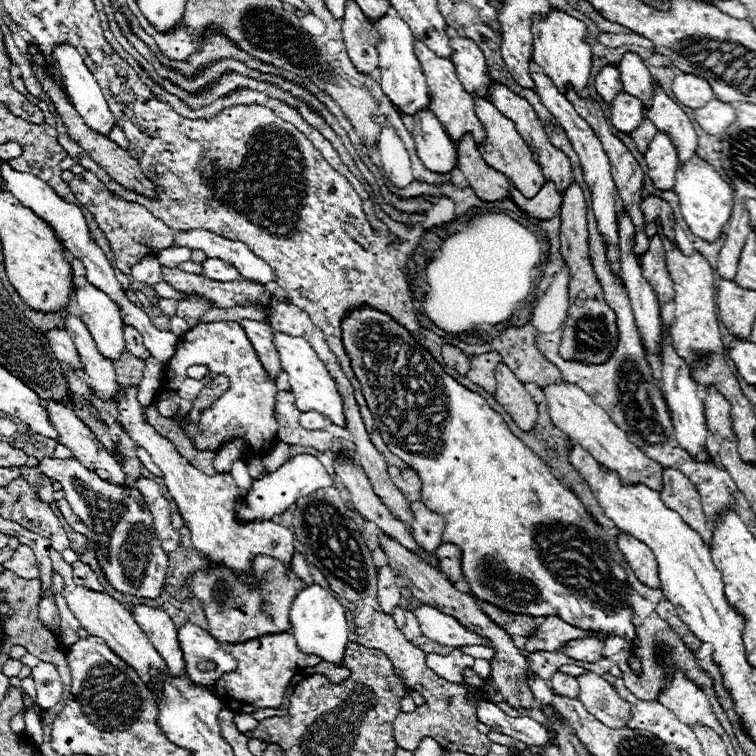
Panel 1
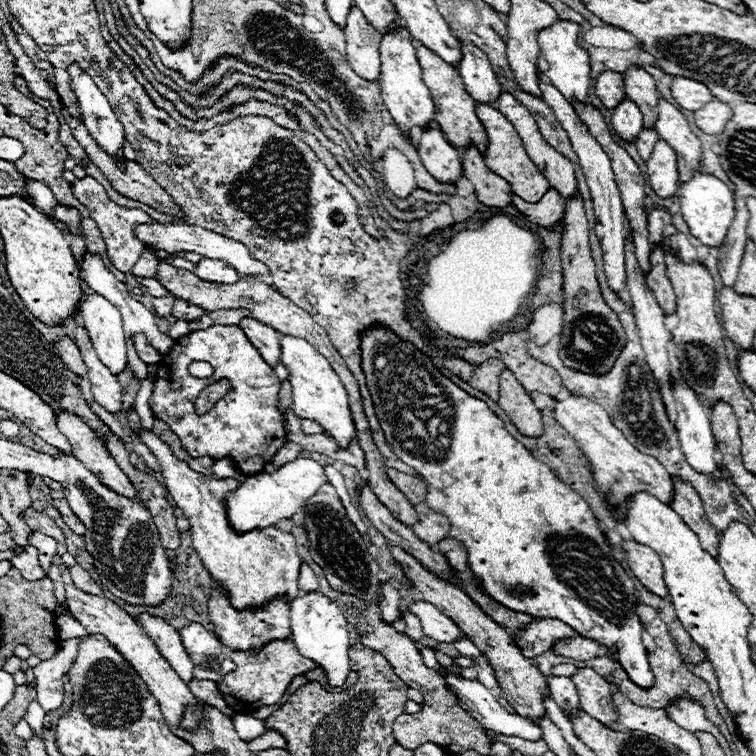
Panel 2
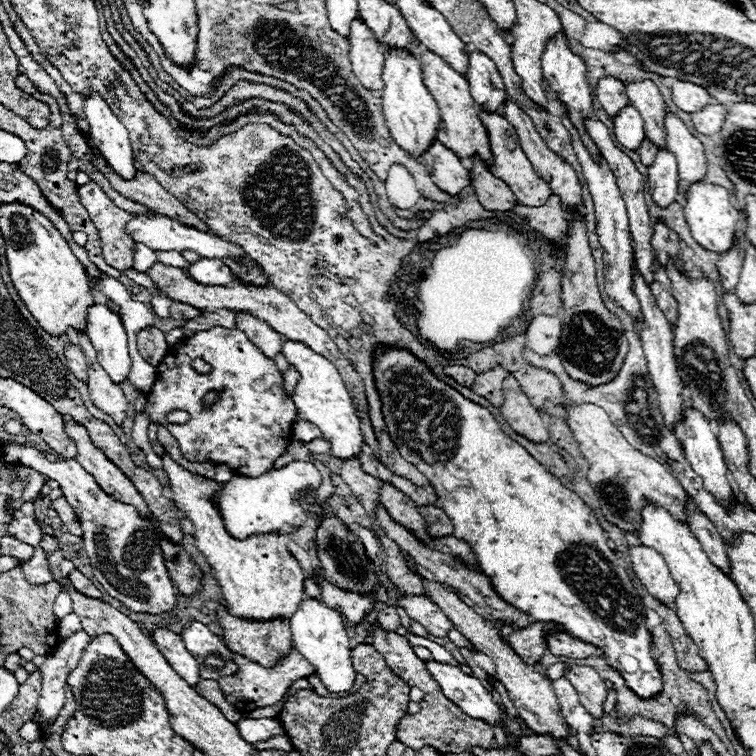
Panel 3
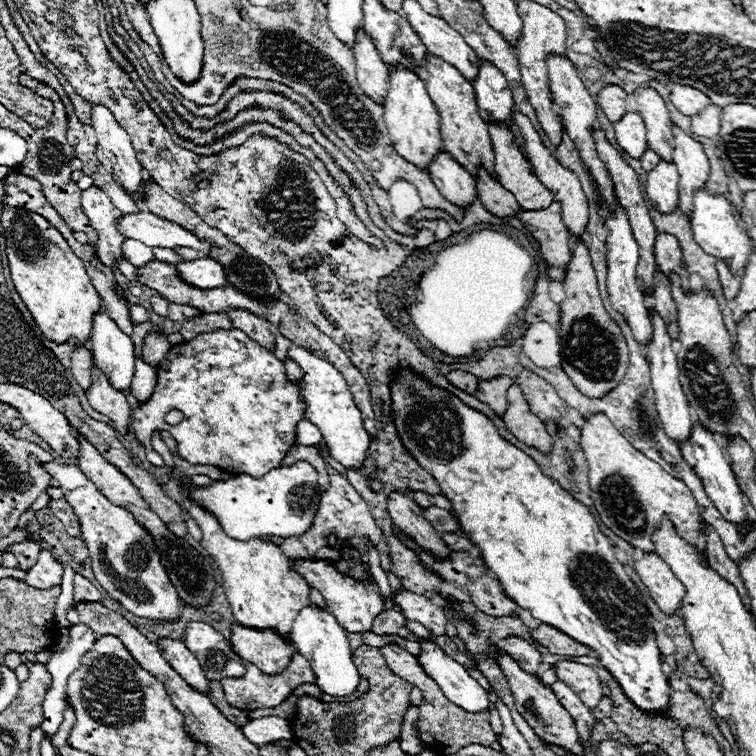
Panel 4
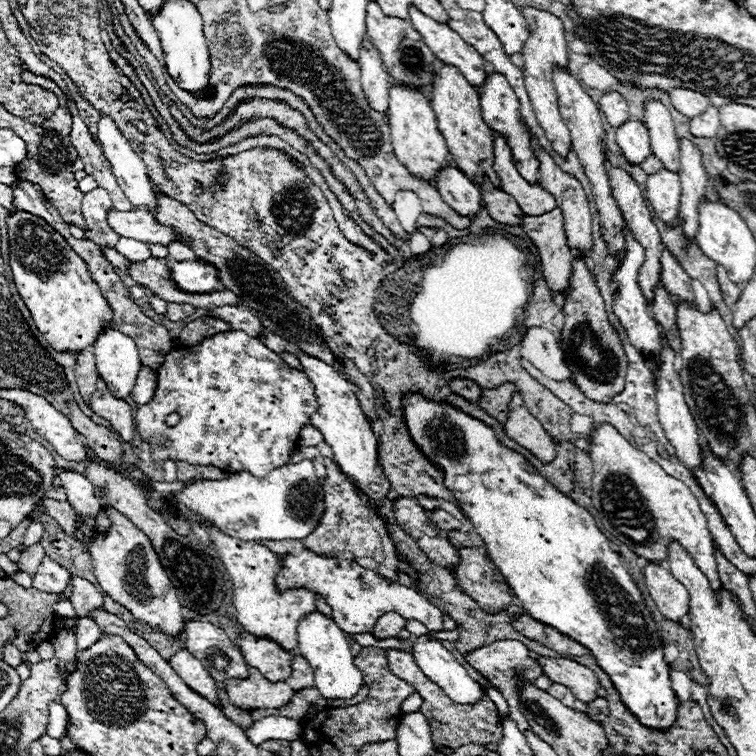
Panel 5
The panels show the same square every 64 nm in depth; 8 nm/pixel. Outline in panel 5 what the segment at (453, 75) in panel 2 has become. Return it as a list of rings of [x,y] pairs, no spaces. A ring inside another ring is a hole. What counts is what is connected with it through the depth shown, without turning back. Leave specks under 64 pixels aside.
[[[444,64],[434,74],[434,84],[428,90],[434,114],[438,116],[438,130],[442,132],[452,162],[474,180],[474,184],[482,184],[482,178],[488,176],[494,186],[500,188],[500,180],[492,168],[494,164],[494,130],[482,120],[480,96],[472,84],[458,72],[458,68]]]

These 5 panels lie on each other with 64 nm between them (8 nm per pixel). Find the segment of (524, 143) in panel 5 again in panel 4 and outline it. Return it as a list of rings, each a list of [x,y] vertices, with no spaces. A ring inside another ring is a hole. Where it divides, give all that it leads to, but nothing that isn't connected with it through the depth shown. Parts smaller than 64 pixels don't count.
[[[482,60],[478,66],[478,80],[474,80],[474,94],[478,108],[486,122],[502,120],[510,124],[510,112],[514,108],[514,98],[506,84],[502,72],[488,60]]]

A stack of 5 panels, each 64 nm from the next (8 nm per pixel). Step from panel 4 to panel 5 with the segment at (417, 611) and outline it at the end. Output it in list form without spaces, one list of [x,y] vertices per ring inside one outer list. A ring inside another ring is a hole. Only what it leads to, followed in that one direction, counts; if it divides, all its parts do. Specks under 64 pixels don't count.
[[[304,550],[298,556],[286,554],[282,556],[282,572],[278,574],[278,588],[298,588],[298,586],[300,588],[306,586],[310,588],[310,592],[320,594],[332,608],[332,616],[334,620],[338,620],[338,626],[348,634],[372,632],[376,620],[390,610],[398,612],[406,620],[422,622],[430,632],[442,630],[440,608],[436,608],[424,594],[398,582],[388,582],[386,578],[358,566],[352,560],[326,558],[310,550]]]

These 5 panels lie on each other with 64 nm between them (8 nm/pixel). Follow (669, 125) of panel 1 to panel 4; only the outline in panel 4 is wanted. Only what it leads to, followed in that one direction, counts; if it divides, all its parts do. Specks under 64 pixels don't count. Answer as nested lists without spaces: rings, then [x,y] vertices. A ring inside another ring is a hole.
[[[672,124],[674,134],[674,162],[680,172],[680,208],[688,216],[692,208],[692,196],[698,188],[704,188],[708,180],[708,158],[702,150],[702,144],[692,140],[676,124]]]

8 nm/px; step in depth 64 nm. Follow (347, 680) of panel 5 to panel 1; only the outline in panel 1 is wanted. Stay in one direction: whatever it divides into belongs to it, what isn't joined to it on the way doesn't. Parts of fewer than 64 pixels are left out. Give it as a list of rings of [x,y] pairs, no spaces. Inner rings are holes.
[[[306,584],[290,606],[290,632],[296,638],[298,648],[304,654],[320,656],[332,664],[338,664],[344,656],[348,644],[348,626],[344,618],[344,608],[340,602],[318,584]]]

